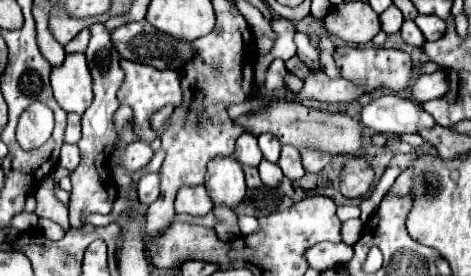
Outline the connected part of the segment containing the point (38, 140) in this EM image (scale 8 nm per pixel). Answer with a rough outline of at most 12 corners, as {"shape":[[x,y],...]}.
{"shape":[[39,102],[20,116],[17,143],[23,151],[51,137],[54,114]]}

